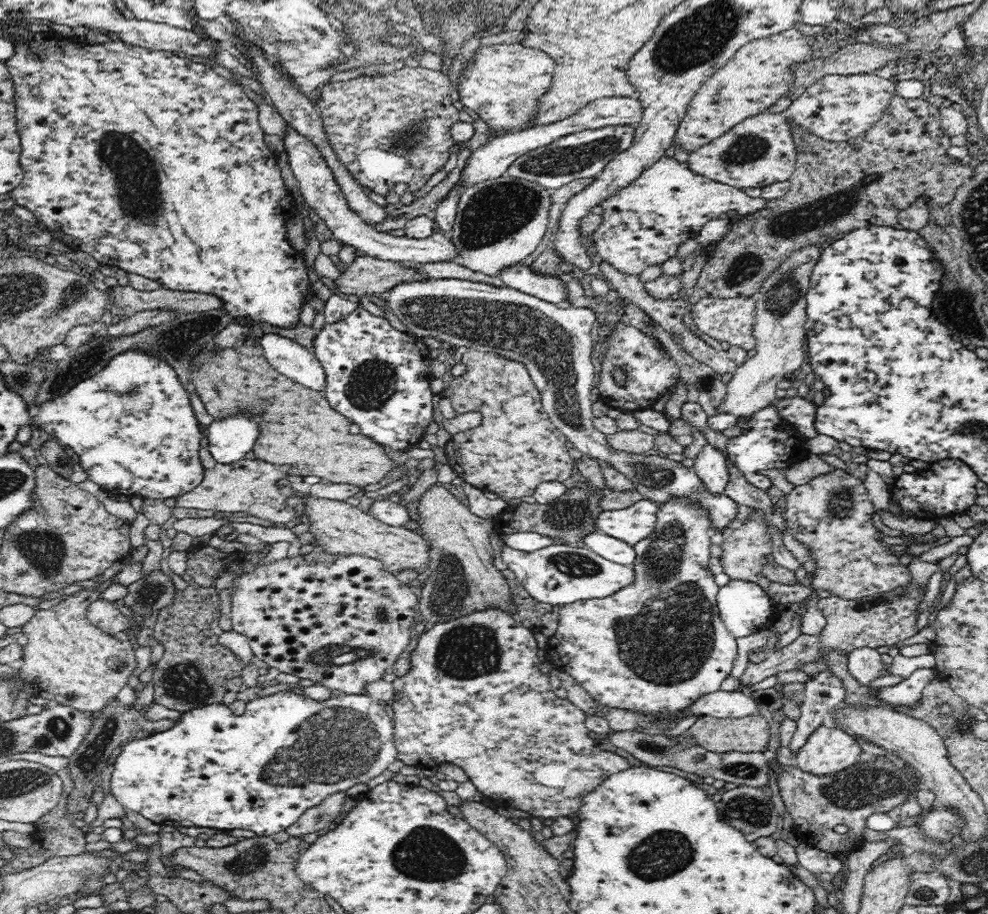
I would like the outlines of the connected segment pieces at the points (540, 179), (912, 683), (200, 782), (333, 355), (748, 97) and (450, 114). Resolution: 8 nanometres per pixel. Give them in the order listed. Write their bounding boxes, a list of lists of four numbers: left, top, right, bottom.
[[506,125,634,192],[877,668,936,708],[111,691,397,836],[312,305,433,451],[674,27,812,153],[315,66,460,198]]

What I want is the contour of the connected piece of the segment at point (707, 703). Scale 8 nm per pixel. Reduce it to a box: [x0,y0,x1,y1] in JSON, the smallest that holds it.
[679,691,758,718]

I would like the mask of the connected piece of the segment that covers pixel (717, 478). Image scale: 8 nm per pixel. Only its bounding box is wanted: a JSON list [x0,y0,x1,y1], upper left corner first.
[693,444,730,494]

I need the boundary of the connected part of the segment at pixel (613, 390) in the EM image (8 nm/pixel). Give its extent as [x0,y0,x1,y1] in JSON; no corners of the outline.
[597,319,680,412]

